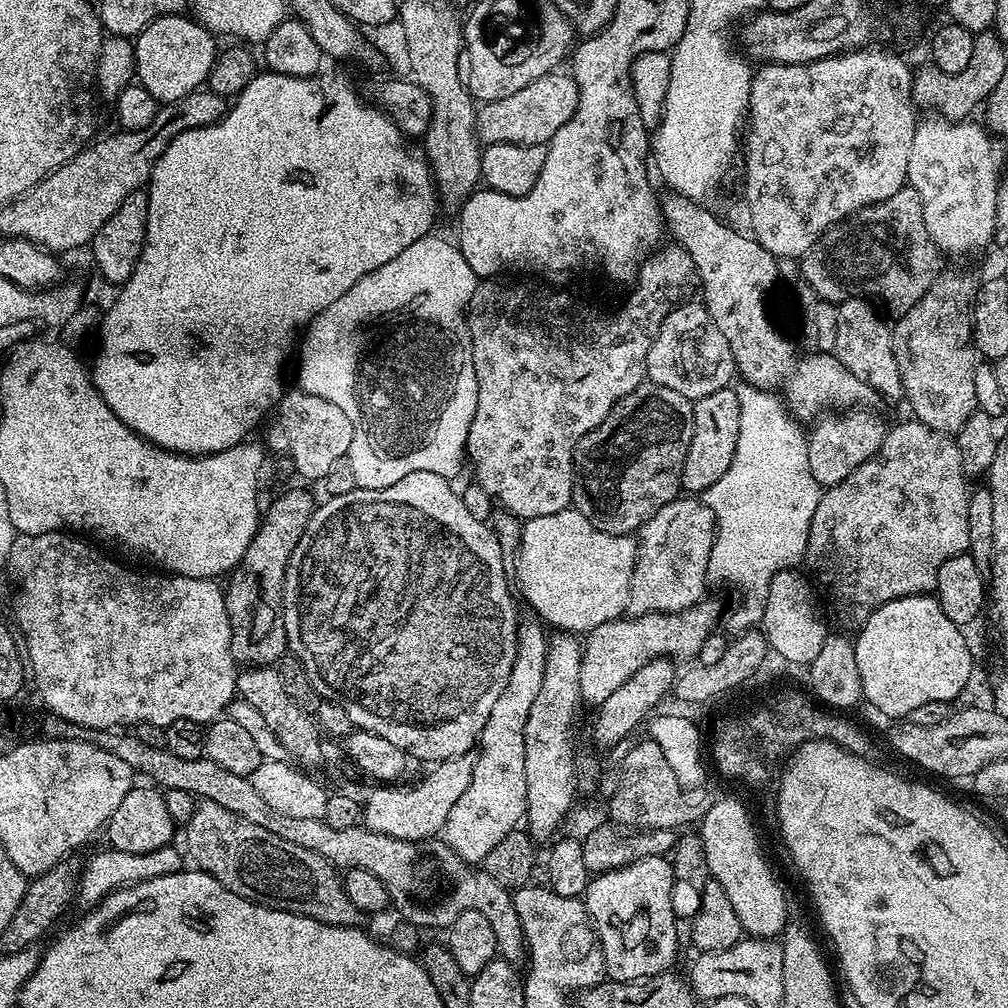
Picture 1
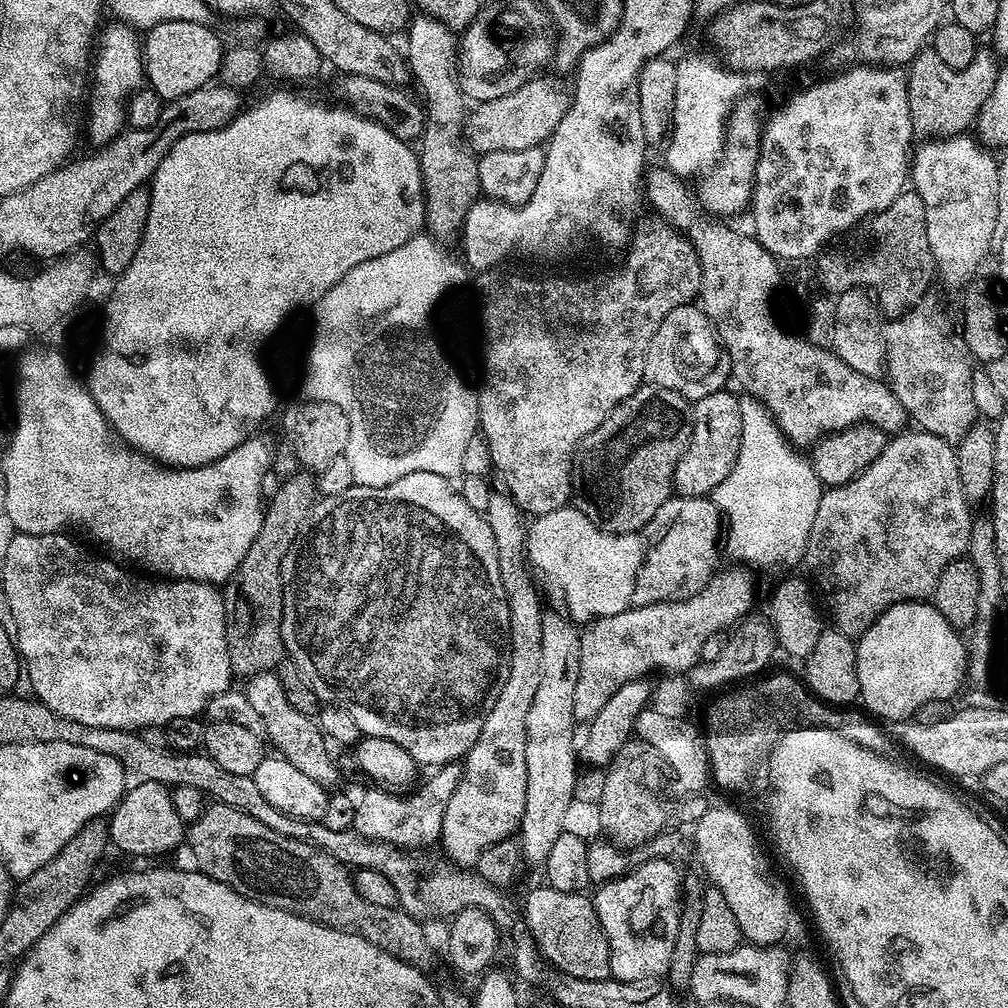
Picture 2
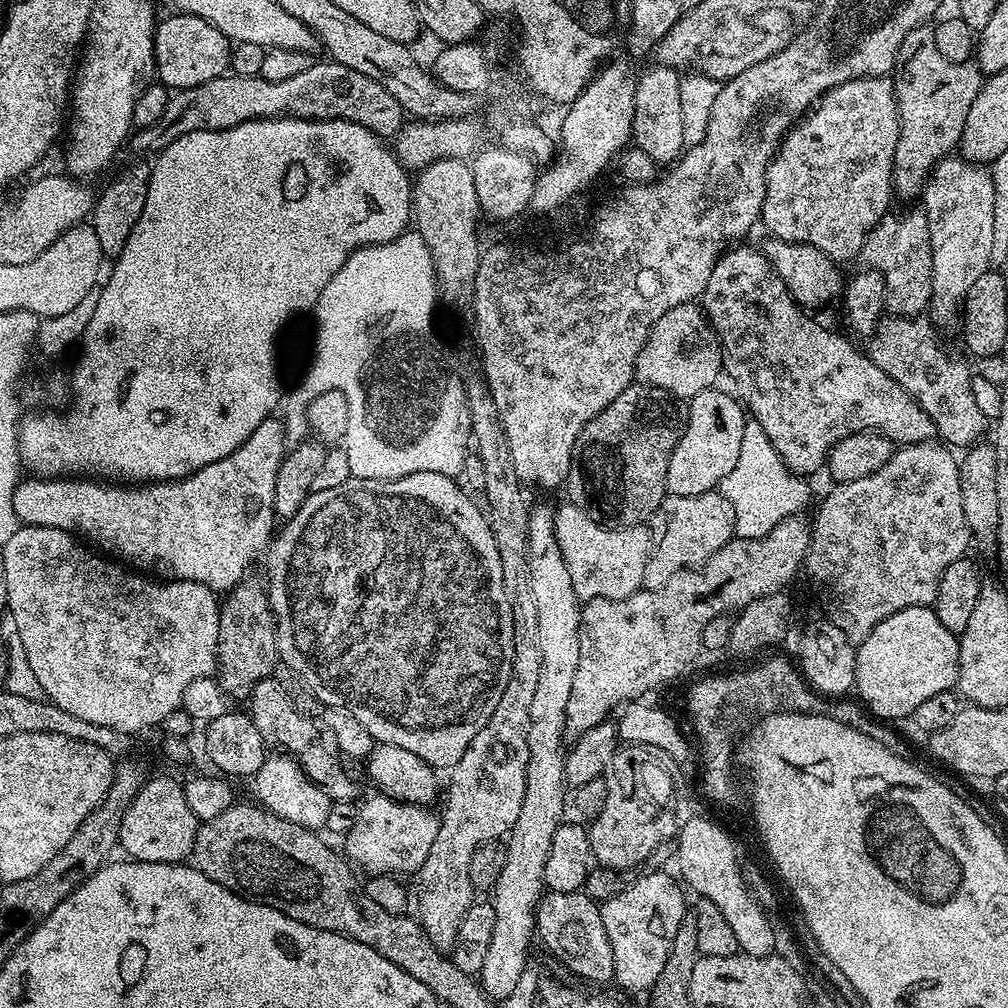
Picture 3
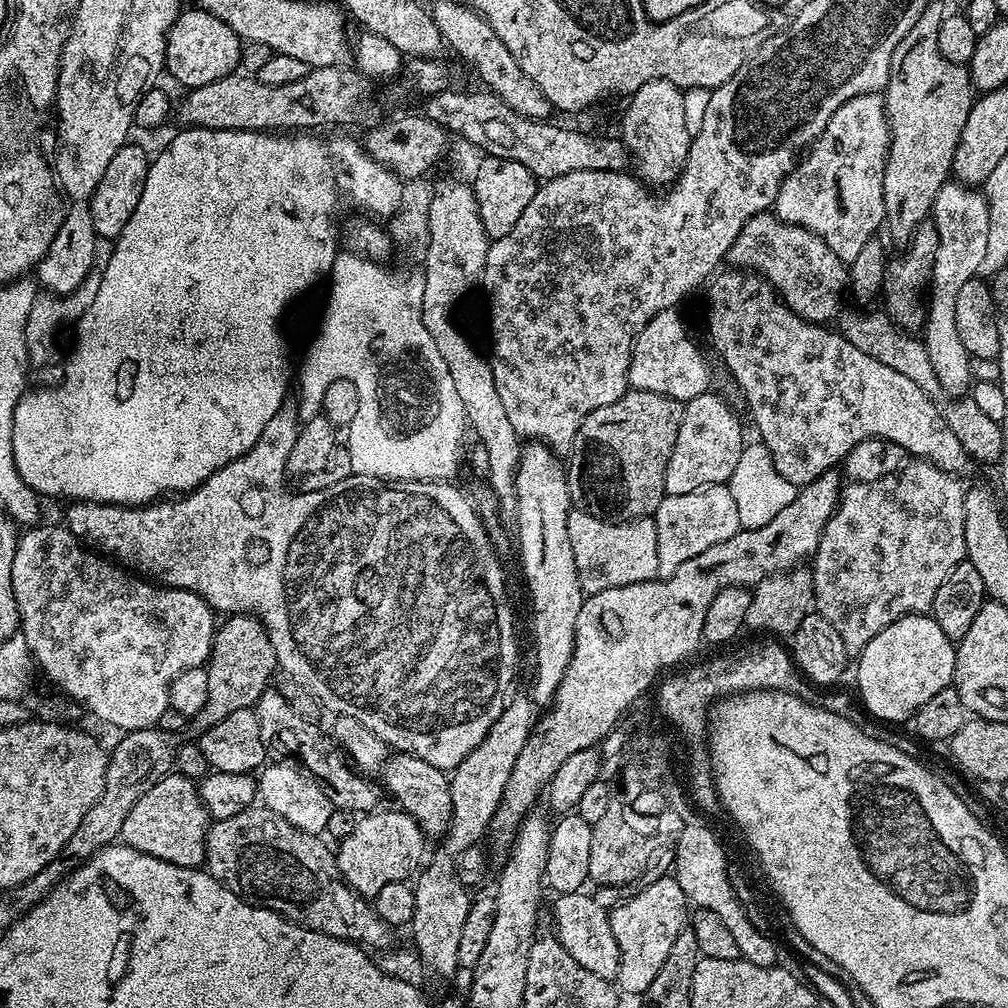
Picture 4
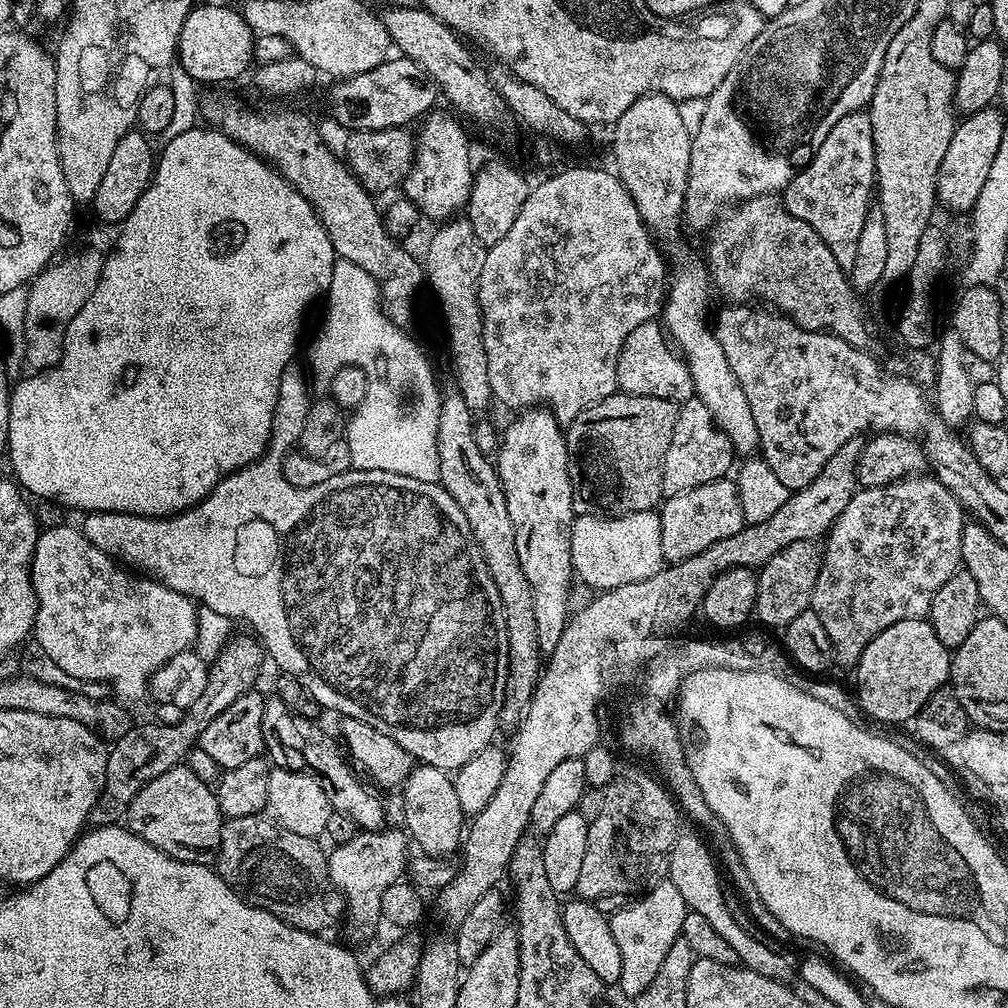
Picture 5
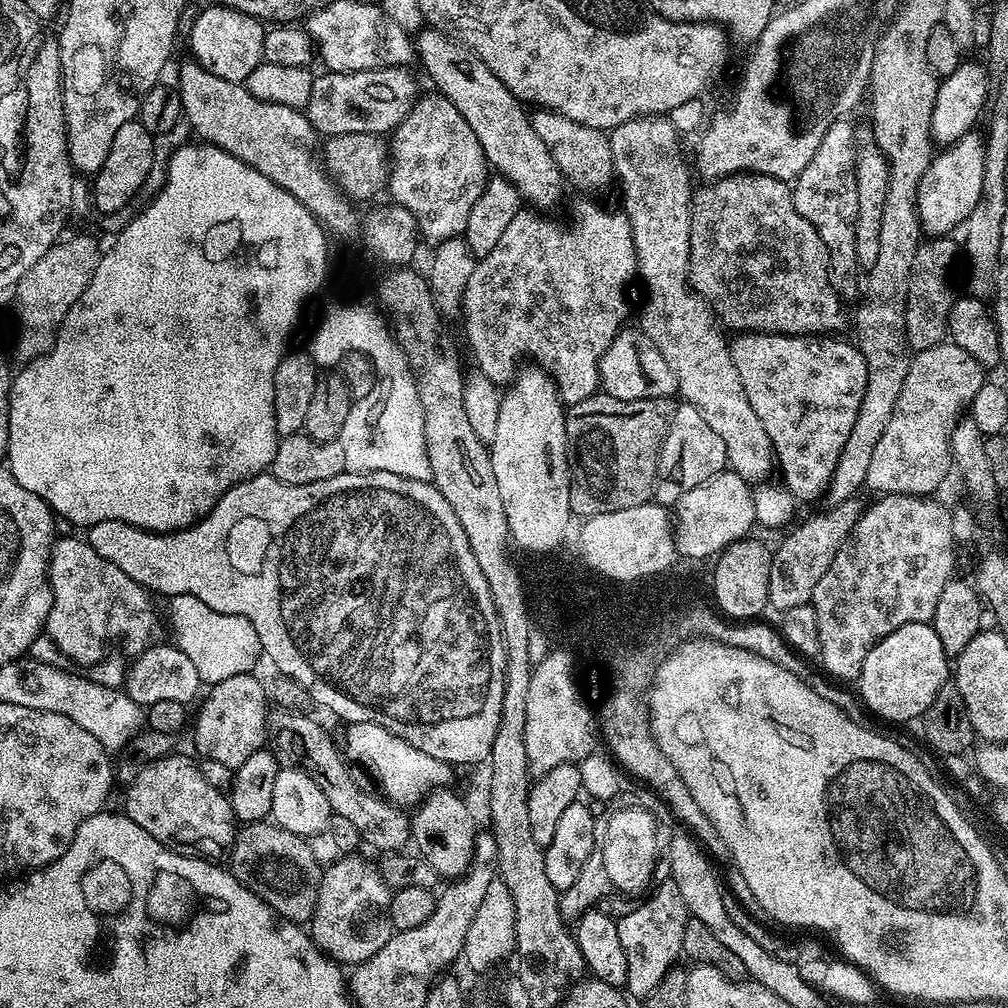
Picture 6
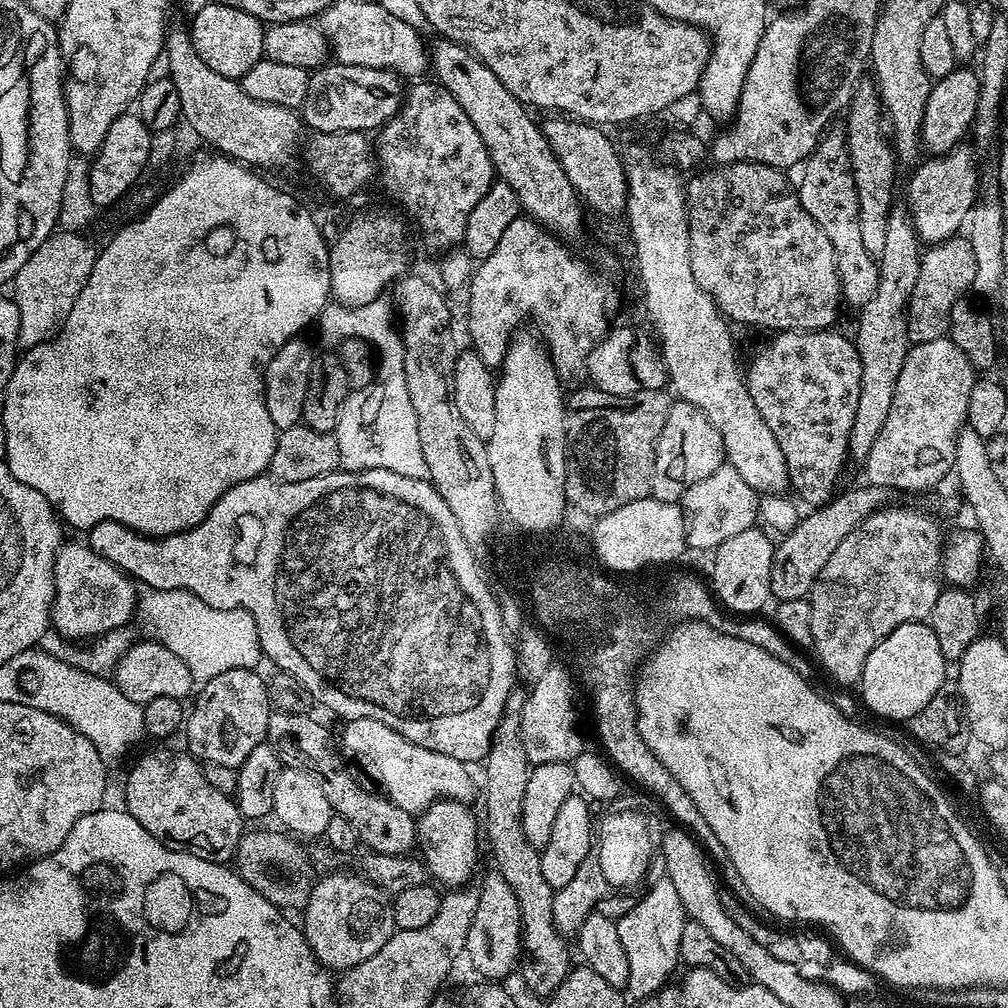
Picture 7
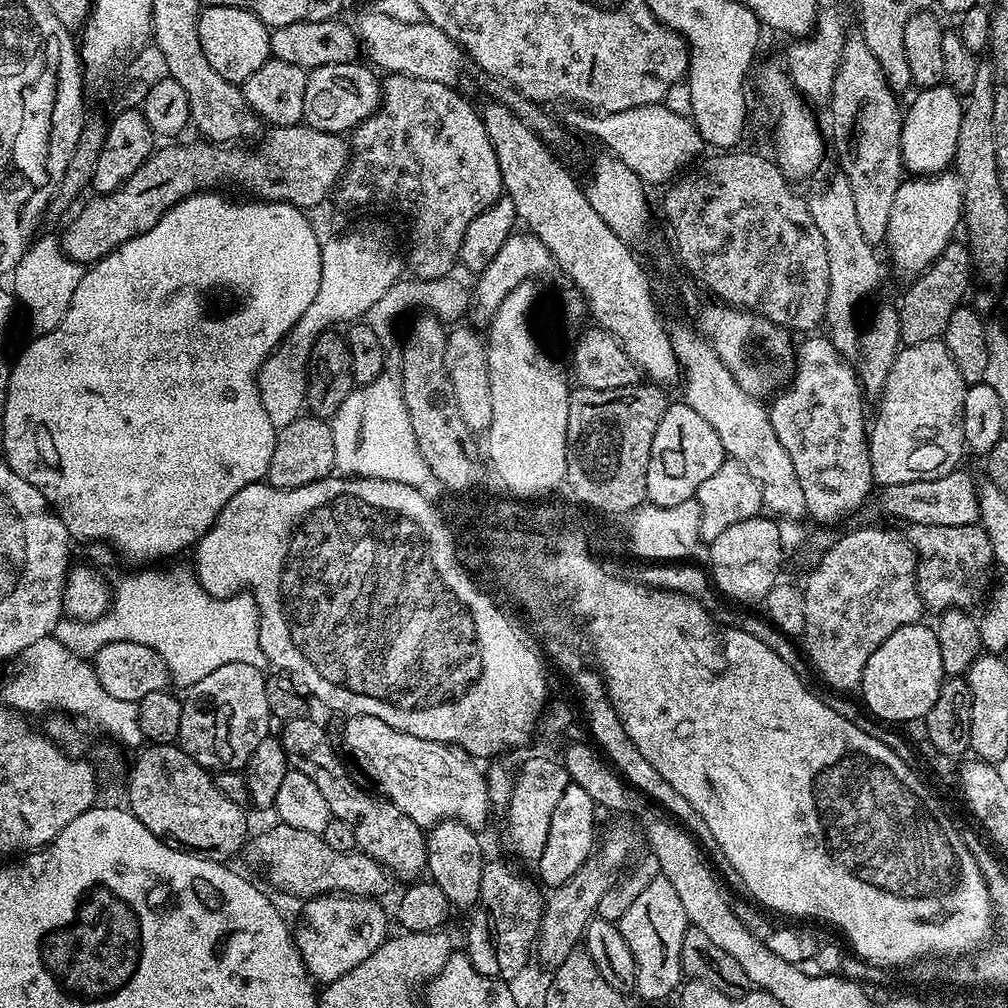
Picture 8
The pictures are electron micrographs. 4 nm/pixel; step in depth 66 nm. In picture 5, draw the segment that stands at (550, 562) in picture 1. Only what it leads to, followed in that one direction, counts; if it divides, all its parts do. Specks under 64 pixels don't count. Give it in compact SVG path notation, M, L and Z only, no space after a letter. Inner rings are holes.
M659 511L639 512L625 516L582 516L572 521L570 538L572 570L592 590L617 588L630 582L650 578L665 567L662 552L662 526Z

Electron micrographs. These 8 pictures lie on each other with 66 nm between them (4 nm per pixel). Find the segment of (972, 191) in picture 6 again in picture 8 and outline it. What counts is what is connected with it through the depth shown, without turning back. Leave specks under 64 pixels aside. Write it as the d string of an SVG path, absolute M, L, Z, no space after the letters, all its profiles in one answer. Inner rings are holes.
M945 170L935 176L916 176L905 179L898 186L898 194L894 194L894 206L890 209L890 226L886 237L886 249L892 255L892 264L900 272L905 272L908 278L915 277L933 264L946 250L948 244L953 243L956 227L959 229L964 214L964 187L955 171Z

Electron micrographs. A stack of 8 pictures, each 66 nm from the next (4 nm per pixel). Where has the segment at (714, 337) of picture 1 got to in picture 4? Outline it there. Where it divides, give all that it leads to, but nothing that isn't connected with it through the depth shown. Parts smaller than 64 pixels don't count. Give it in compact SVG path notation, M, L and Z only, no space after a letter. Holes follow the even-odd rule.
M665 308L640 331L632 341L632 357L628 367L628 383L637 392L662 394L681 402L698 398L709 391L708 360L692 341L684 320L676 308Z

